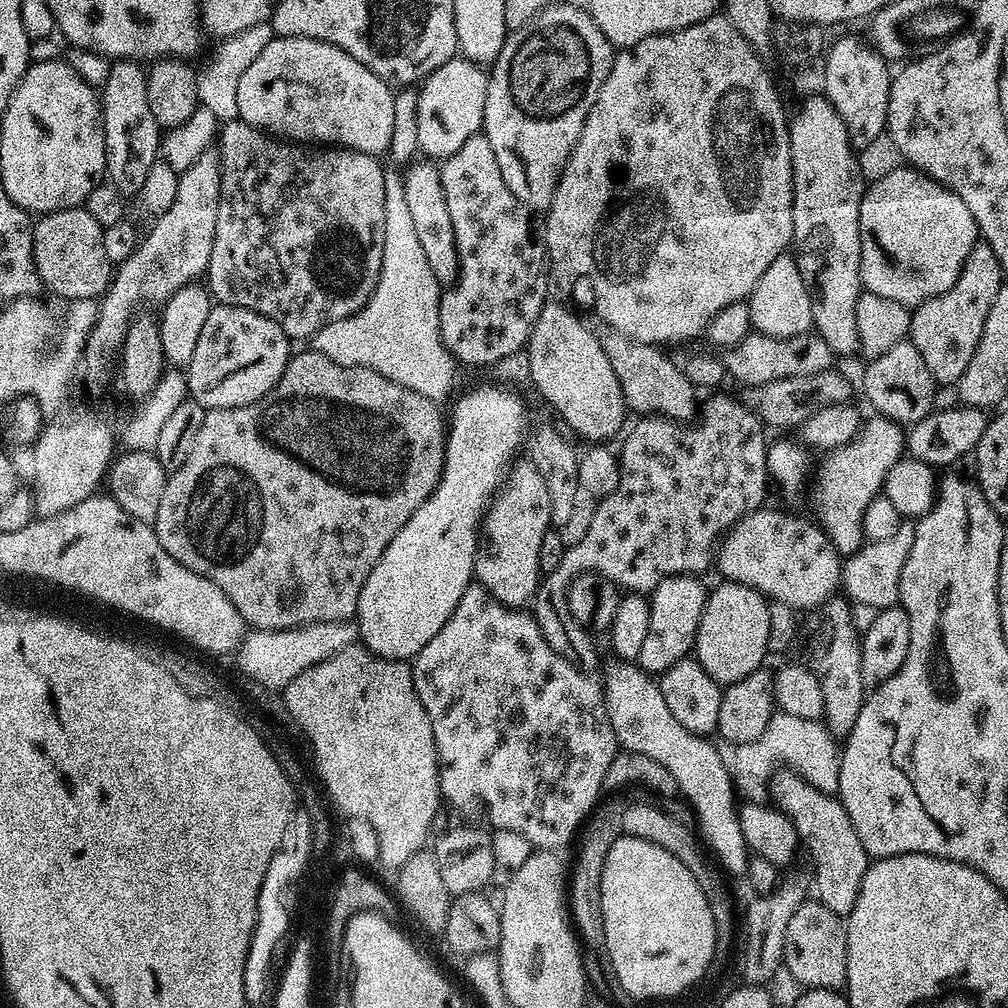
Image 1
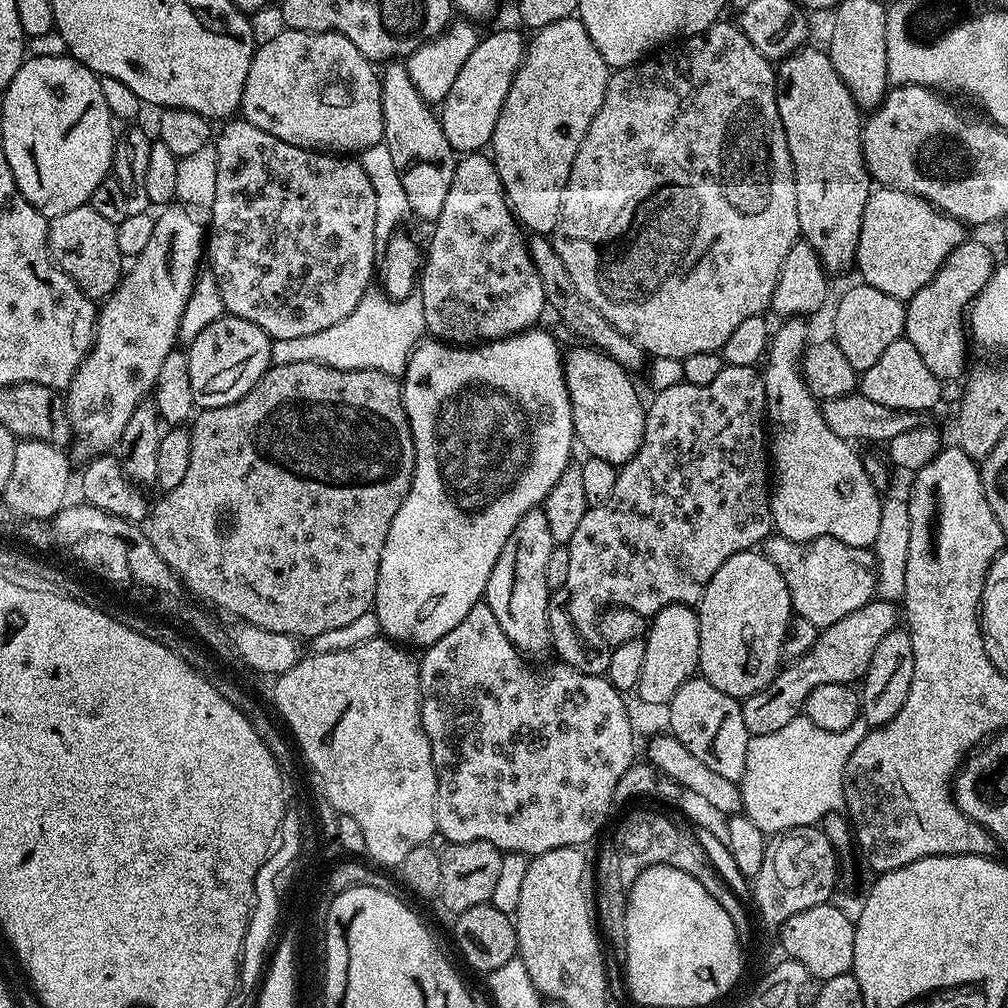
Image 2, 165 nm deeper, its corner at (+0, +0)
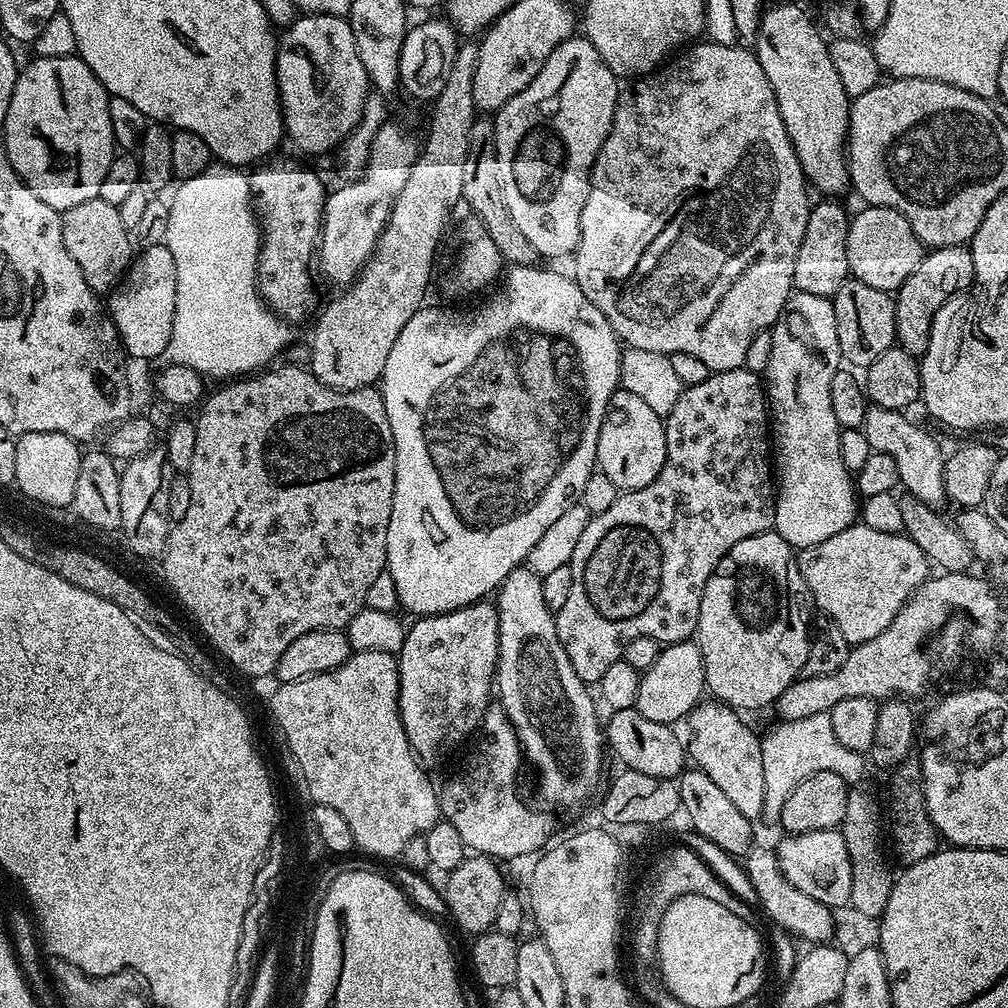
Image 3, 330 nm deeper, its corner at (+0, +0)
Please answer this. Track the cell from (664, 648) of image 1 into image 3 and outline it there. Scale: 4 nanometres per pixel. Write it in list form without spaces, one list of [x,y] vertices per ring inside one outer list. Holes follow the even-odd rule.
[[[695,639],[665,644],[661,647],[654,666],[650,666],[648,671],[641,675],[635,708],[638,714],[650,718],[653,722],[676,726],[679,725],[679,720],[681,723],[688,713],[701,703],[705,692],[704,663]]]

